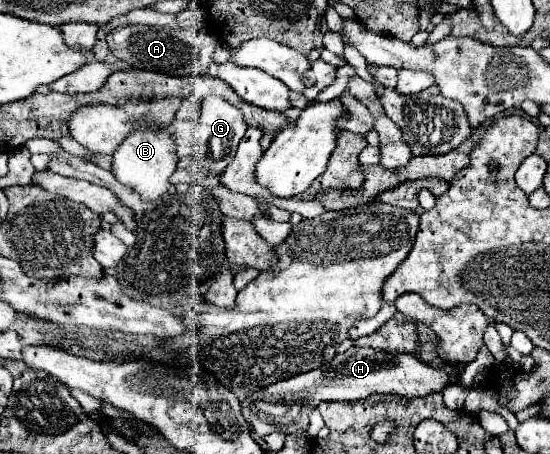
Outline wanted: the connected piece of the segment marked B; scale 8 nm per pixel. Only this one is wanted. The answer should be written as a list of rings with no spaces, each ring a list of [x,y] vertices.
[[[140,127],[138,131],[132,131],[120,143],[120,147],[112,153],[110,171],[118,179],[118,183],[136,191],[140,195],[140,199],[156,201],[174,191],[174,187],[170,183],[170,175],[176,171],[176,161],[178,161],[178,157],[174,153],[174,141],[170,139],[168,133],[164,133],[160,129]]]

